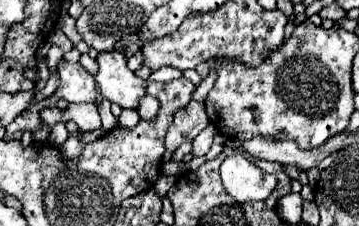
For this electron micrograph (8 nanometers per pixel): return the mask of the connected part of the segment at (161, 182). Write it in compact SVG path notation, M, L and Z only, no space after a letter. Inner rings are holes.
M161 176L159 180L157 180L157 184L153 184L153 188L155 188L155 192L157 192L157 196L159 198L165 198L165 194L169 192L169 188L175 184L175 180L177 178L169 178L169 176Z

